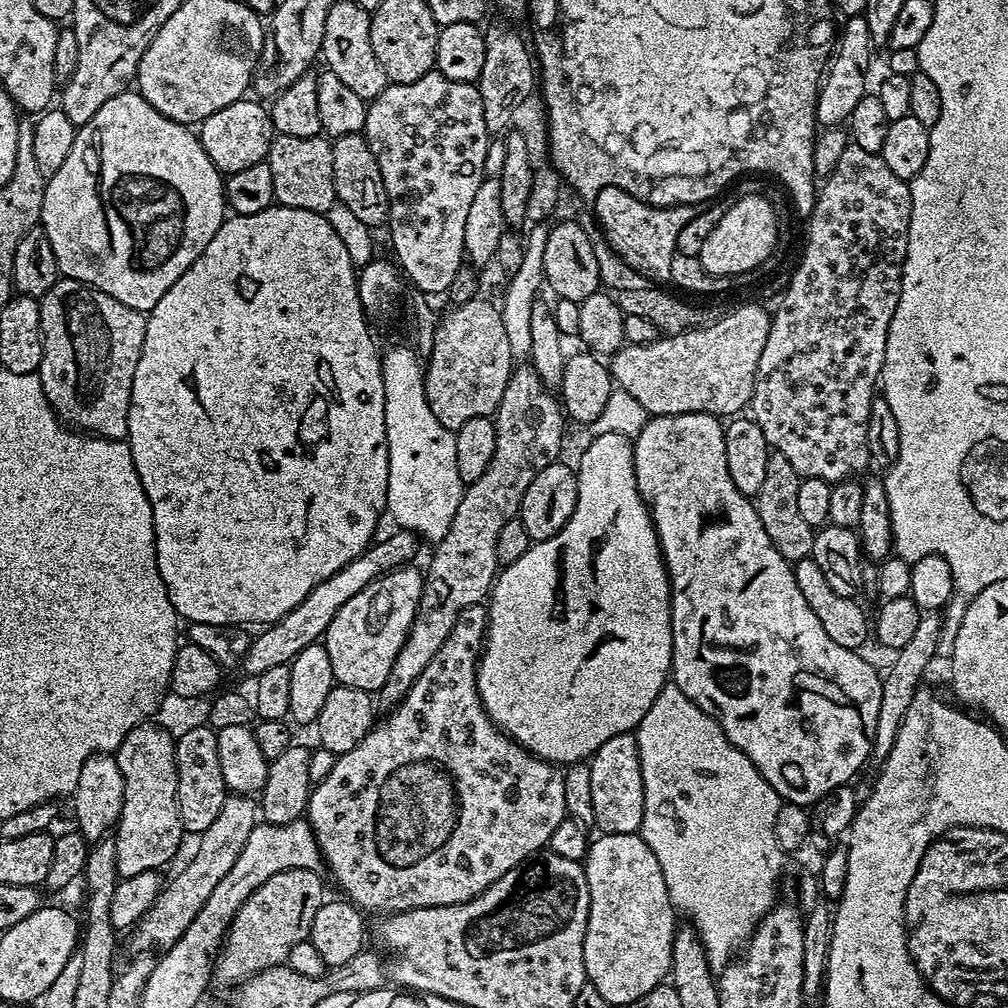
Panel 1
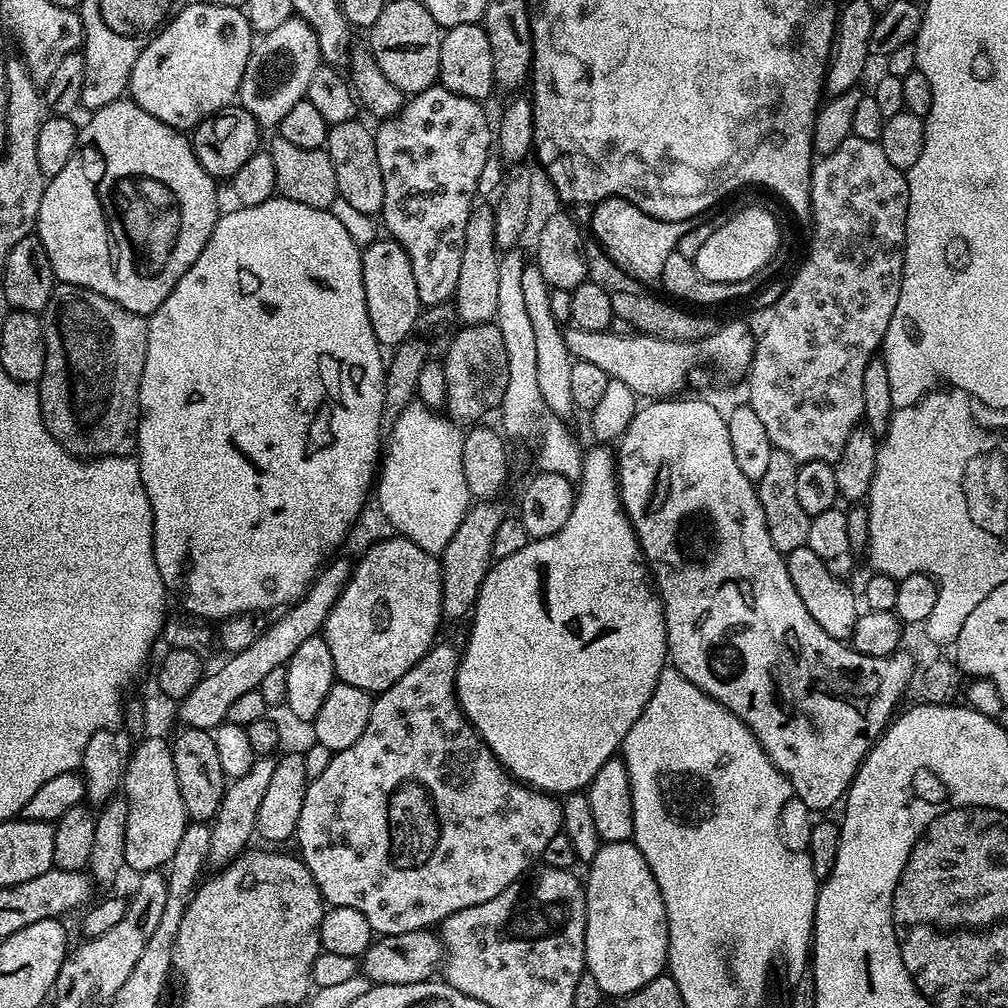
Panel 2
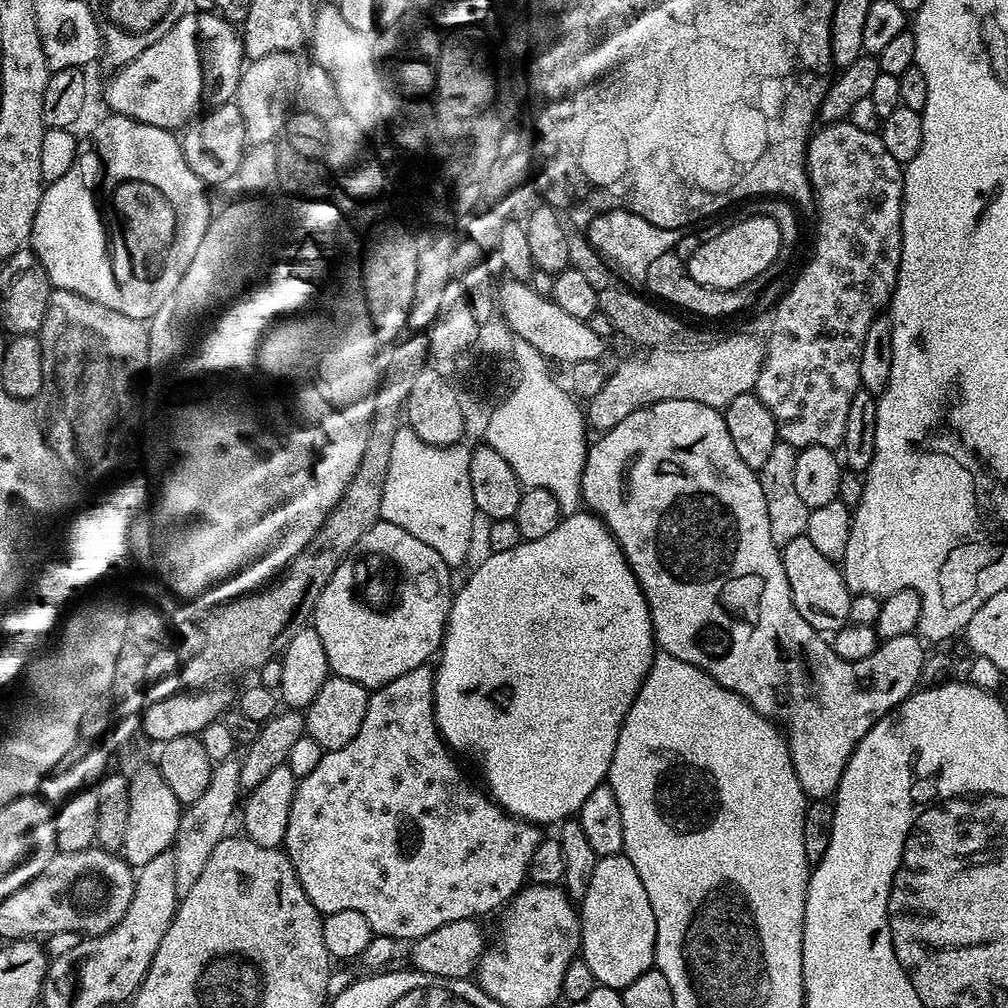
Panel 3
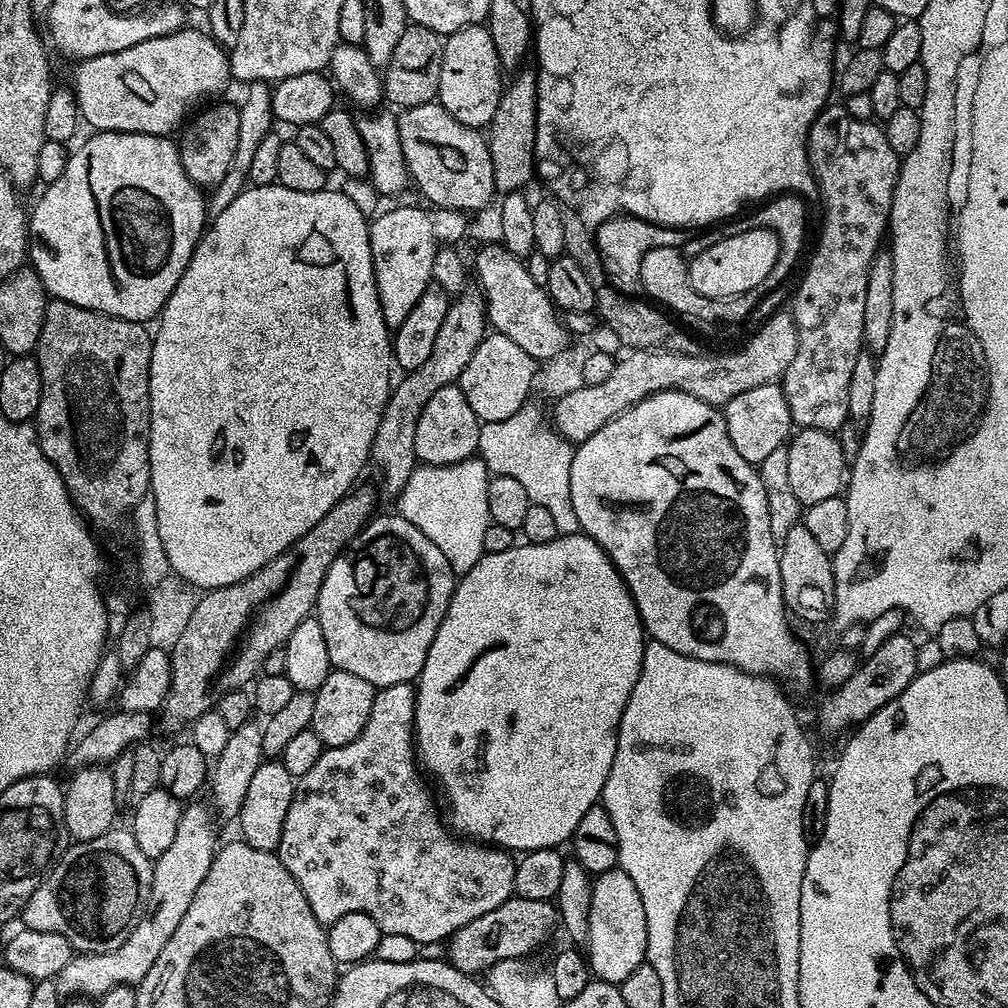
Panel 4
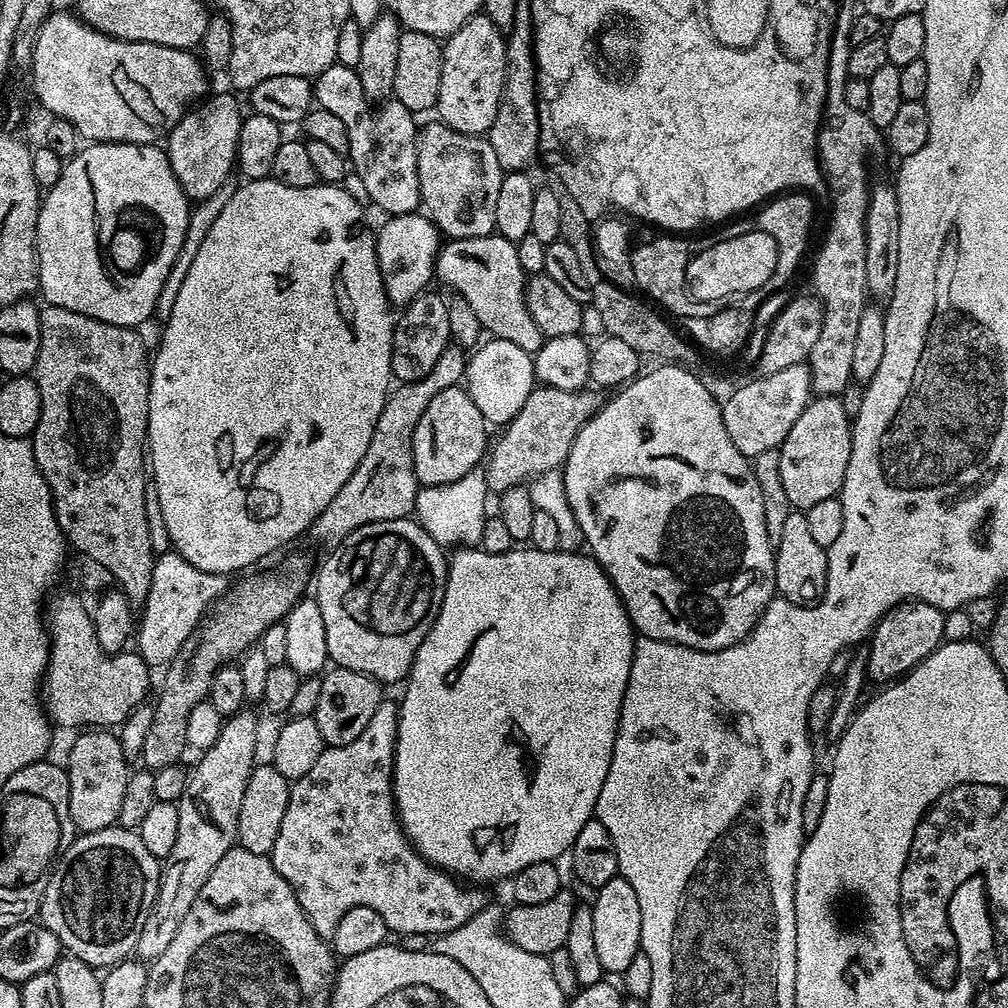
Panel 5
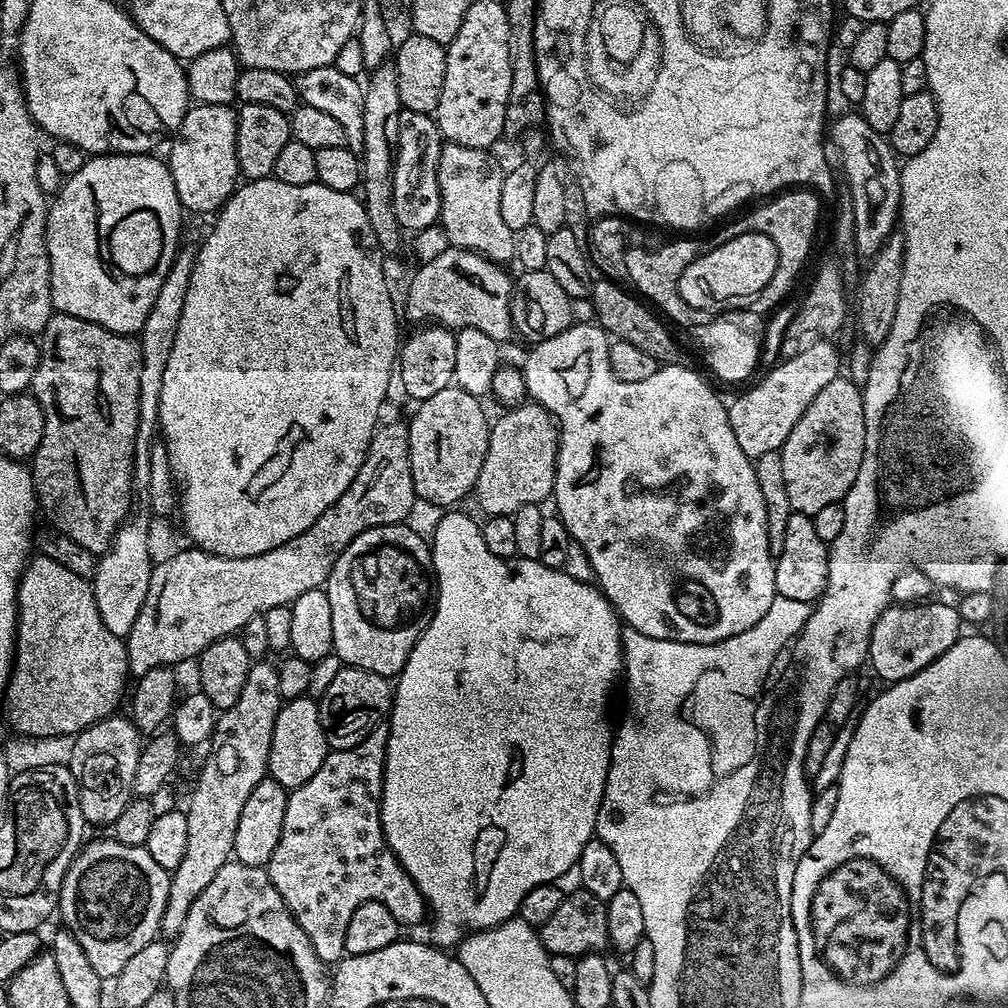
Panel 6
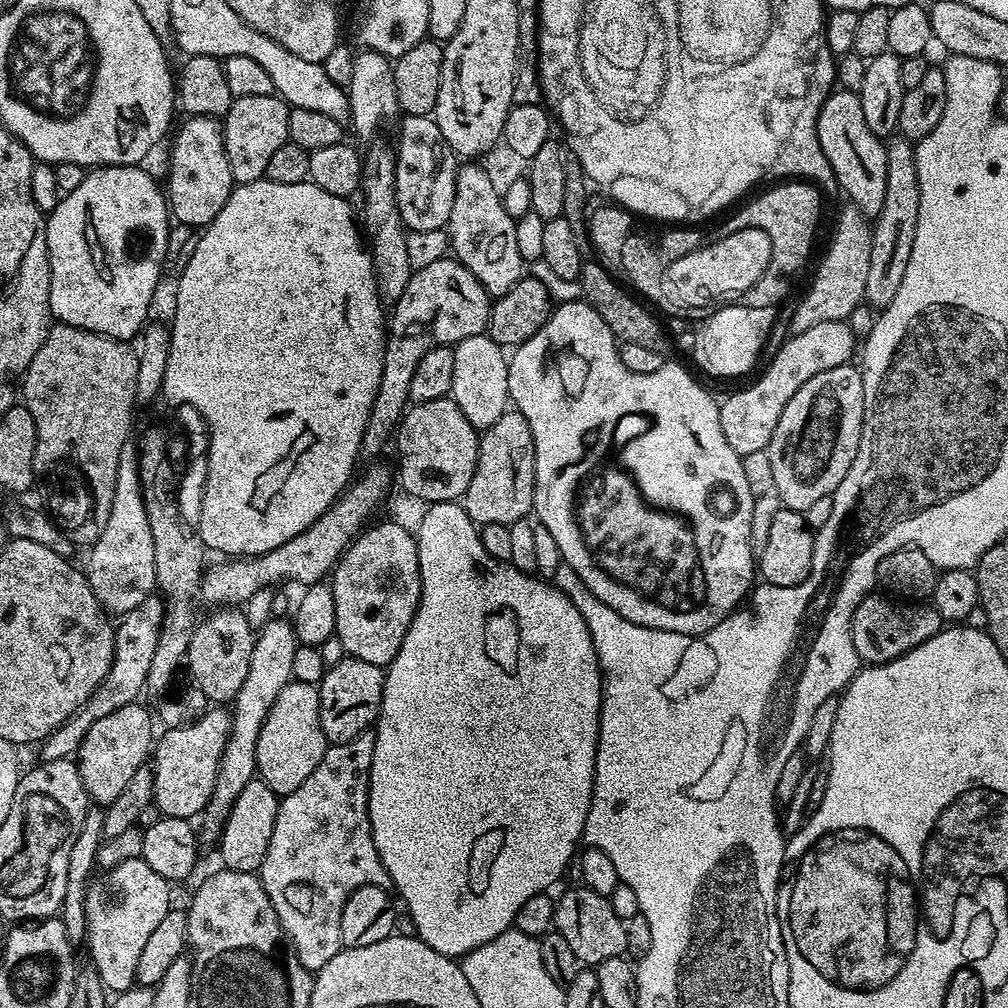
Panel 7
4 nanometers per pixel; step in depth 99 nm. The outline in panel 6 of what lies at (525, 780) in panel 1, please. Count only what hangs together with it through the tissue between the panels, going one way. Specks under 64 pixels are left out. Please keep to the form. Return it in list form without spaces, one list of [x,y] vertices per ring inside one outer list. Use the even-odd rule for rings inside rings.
[[[373,726],[358,746],[329,751],[314,776],[308,782],[302,782],[302,786],[289,791],[286,818],[282,818],[282,834],[266,865],[270,882],[274,882],[278,894],[282,894],[282,902],[286,902],[294,922],[302,926],[302,934],[310,938],[314,954],[318,954],[325,966],[335,965],[344,959],[346,926],[350,914],[354,914],[362,902],[382,902],[382,906],[386,906],[386,910],[390,910],[390,914],[394,914],[402,926],[416,924],[426,916],[422,894],[384,840],[380,822],[380,786],[384,779],[384,751],[387,745],[387,727]]]

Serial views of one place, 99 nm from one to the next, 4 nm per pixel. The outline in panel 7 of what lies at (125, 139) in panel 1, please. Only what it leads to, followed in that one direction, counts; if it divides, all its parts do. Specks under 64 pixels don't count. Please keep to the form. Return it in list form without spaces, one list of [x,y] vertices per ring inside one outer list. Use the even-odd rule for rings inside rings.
[[[110,164],[96,166],[83,178],[81,184],[63,193],[54,211],[47,213],[48,229],[46,230],[46,246],[48,247],[48,261],[50,262],[50,310],[53,317],[61,324],[78,326],[82,330],[97,332],[115,340],[131,341],[139,337],[146,321],[148,311],[152,308],[152,295],[160,284],[160,271],[164,268],[164,255],[168,252],[168,224],[170,225],[170,209],[163,187],[156,185],[156,180],[144,169],[135,164]]]

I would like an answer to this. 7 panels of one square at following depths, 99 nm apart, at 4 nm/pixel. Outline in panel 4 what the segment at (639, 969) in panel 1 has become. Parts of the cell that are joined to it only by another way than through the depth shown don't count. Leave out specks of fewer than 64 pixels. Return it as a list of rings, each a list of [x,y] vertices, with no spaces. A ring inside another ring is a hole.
[[[619,866],[599,873],[592,885],[594,899],[590,902],[590,930],[586,941],[588,967],[595,979],[620,985],[633,970],[645,963],[648,954],[646,910],[642,910],[642,898],[638,886],[634,886],[634,878]]]

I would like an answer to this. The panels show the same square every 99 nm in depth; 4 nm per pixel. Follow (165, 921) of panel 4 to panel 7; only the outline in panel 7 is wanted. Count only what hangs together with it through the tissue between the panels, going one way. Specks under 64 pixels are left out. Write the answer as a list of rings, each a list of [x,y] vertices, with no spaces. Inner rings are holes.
[[[272,618],[264,629],[254,636],[254,650],[250,654],[250,670],[246,670],[246,682],[242,682],[242,690],[238,690],[236,699],[230,705],[232,713],[232,729],[226,742],[226,750],[222,750],[222,762],[218,766],[218,778],[214,782],[214,790],[210,794],[208,805],[204,807],[202,836],[212,842],[219,841],[220,832],[224,828],[226,818],[242,790],[257,775],[256,743],[258,734],[264,725],[266,714],[270,714],[270,706],[274,706],[274,698],[278,698],[278,690],[291,682],[294,668],[294,650],[298,647],[296,631],[292,628],[291,619]]]

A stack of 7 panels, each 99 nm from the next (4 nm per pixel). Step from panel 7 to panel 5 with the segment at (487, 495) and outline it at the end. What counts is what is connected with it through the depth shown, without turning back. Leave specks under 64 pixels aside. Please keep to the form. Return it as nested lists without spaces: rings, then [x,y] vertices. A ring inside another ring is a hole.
[[[536,386],[526,402],[522,405],[522,410],[515,414],[514,418],[508,424],[503,425],[500,437],[491,445],[490,451],[486,456],[486,465],[483,474],[488,480],[488,487],[493,493],[499,494],[510,490],[510,486],[521,482],[531,481],[533,478],[542,475],[544,472],[553,472],[563,465],[568,459],[570,450],[574,446],[574,438],[582,430],[582,426],[587,420],[596,415],[596,411],[600,408],[601,397],[596,397],[595,391],[562,390],[561,388],[550,388],[547,386]]]

